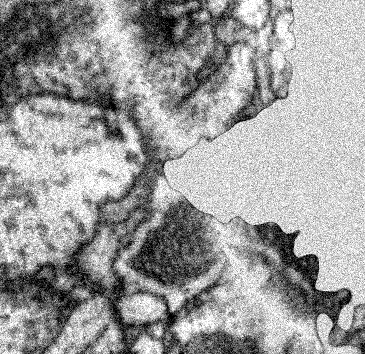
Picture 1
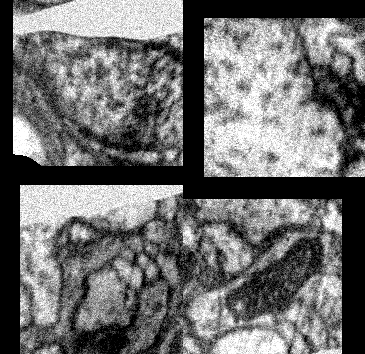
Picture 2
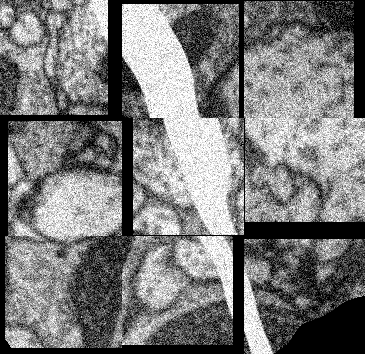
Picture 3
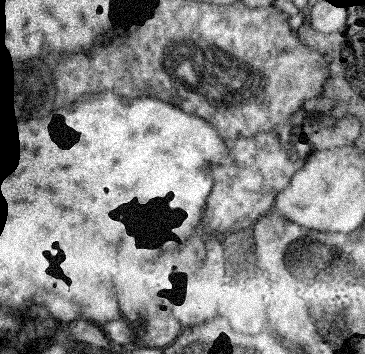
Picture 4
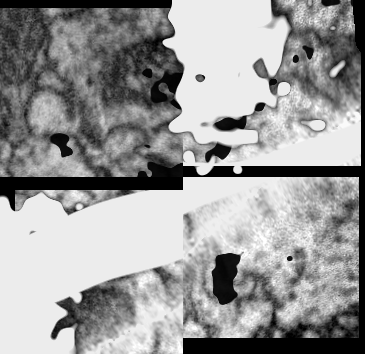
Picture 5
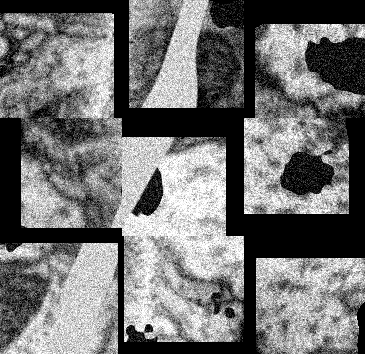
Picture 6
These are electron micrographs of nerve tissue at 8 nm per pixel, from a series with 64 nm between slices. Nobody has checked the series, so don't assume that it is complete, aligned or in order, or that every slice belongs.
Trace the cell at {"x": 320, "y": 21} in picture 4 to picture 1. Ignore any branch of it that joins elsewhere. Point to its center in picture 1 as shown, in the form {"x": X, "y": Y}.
{"x": 252, "y": 8}

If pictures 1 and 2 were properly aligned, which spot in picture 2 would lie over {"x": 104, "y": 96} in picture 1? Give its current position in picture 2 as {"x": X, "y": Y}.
{"x": 101, "y": 42}

